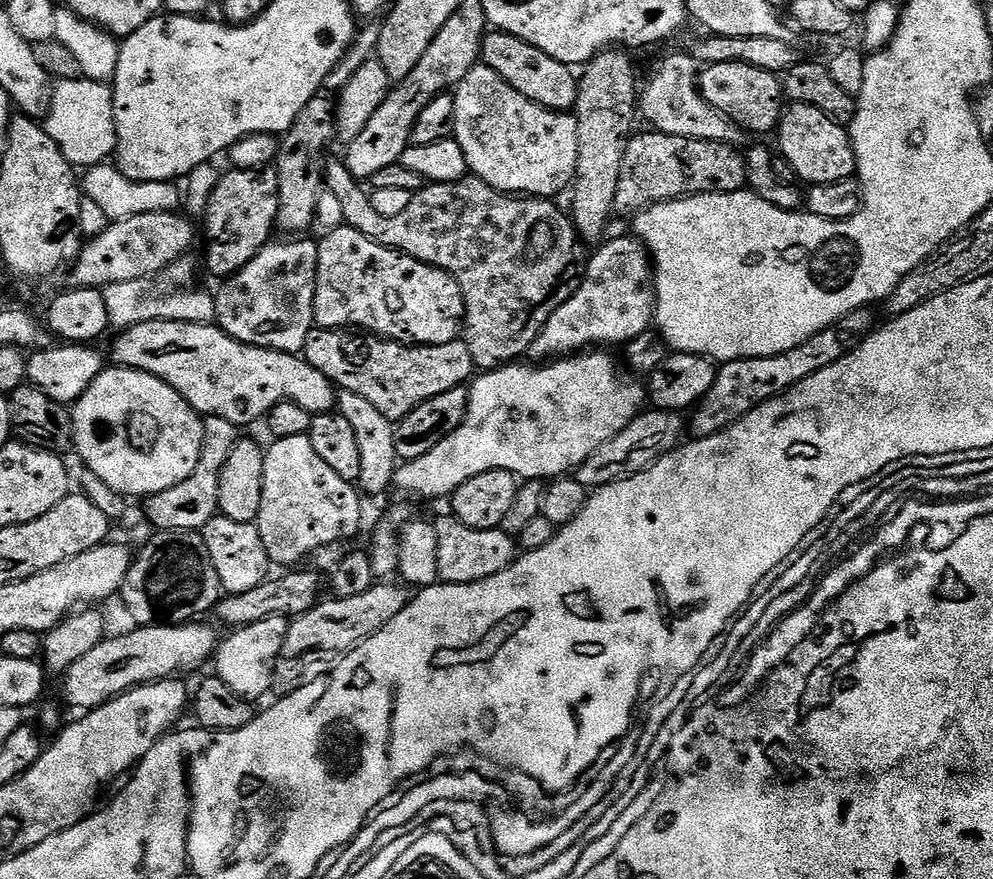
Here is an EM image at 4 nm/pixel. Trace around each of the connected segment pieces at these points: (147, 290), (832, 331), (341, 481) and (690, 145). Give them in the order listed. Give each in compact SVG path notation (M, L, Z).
M197 255L176 259L154 276L132 279L130 282L110 283L101 289L105 299L110 326L116 330L133 328L142 322L154 320L182 321L185 324L212 324L216 321L216 297L213 291L198 290L196 278L202 266Z
M871 307L859 308L846 314L839 326L822 330L800 348L783 352L777 356L766 358L750 358L749 360L730 360L719 365L714 386L696 405L690 416L690 432L693 437L713 436L726 431L730 425L737 424L750 410L754 410L762 402L781 396L793 388L802 378L810 378L818 370L838 362L849 351L856 347L865 336L877 327L878 321Z
M295 436L294 438L282 438L281 440L273 439L272 445L267 445L266 453L264 455L264 481L262 482L262 506L260 507L260 513L254 523L258 526L258 530L262 534L262 542L266 542L266 554L269 561L273 565L276 564L288 564L284 566L296 566L299 560L315 557L316 553L322 551L323 548L330 548L339 545L339 540L348 540L351 536L356 536L360 532L360 523L364 520L364 508L360 505L361 493L358 491L357 485L353 481L342 478L318 454L318 450L314 450L314 446L310 442L310 438L307 436Z
M647 131L641 136L640 133L633 135L626 146L616 195L617 213L635 214L665 200L679 200L682 196L697 196L703 192L745 191L748 170L745 153L737 145Z

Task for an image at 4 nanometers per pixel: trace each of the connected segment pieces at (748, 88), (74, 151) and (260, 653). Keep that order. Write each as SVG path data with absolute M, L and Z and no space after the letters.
M722 62L707 65L699 73L700 93L712 106L725 112L730 119L739 124L747 133L768 132L777 127L786 111L786 97L781 77L775 72L758 70L742 62Z
M87 78L62 80L55 85L43 126L64 157L77 169L87 170L109 159L110 113L113 110L112 89L107 83Z
M275 616L235 629L225 640L223 637L214 653L215 675L219 676L222 682L226 682L226 686L230 686L234 694L245 696L253 702L259 701L259 696L271 693L272 675L276 669L276 660L280 657L280 651L286 642L289 623L289 617Z

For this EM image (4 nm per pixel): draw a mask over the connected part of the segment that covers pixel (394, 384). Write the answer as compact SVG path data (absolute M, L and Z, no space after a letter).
M313 327L304 343L302 355L310 366L314 366L314 370L326 374L337 389L366 398L366 402L371 402L393 422L406 418L406 414L422 406L422 402L438 398L438 394L446 394L446 390L467 385L474 376L472 355L460 338L449 344L413 346L375 334Z

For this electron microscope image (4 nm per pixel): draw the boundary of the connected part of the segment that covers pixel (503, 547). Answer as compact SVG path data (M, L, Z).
M451 514L435 521L438 534L438 574L445 584L469 584L490 578L512 565L518 556L518 544L503 527L474 530Z

